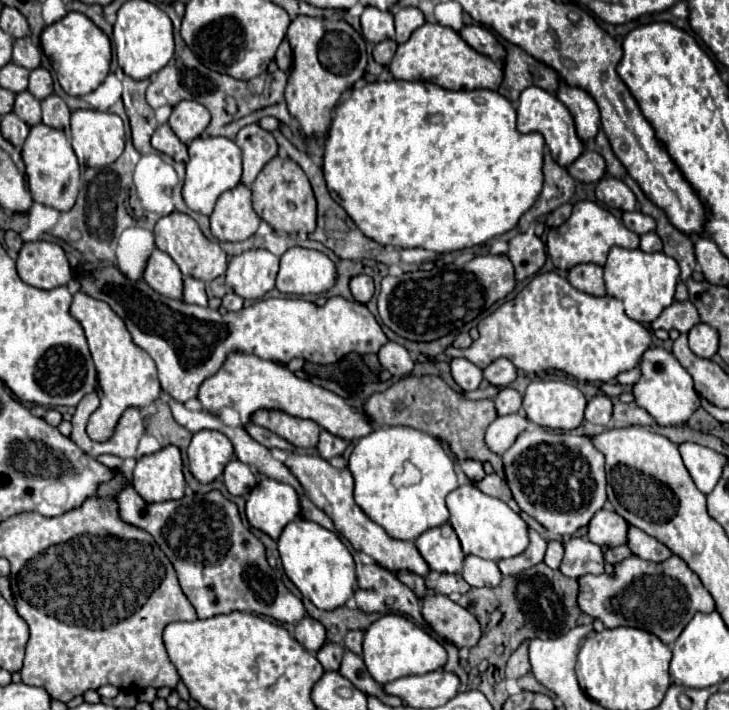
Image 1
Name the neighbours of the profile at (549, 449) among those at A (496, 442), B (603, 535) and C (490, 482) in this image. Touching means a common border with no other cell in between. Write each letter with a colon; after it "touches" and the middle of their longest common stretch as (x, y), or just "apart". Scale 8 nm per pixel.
A: touches (516, 439)
B: touches (593, 515)
C: touches (508, 485)

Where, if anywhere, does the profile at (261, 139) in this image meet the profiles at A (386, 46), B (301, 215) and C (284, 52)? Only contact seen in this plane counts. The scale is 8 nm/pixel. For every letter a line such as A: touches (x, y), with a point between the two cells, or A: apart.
A: apart
B: touches (262, 168)
C: apart

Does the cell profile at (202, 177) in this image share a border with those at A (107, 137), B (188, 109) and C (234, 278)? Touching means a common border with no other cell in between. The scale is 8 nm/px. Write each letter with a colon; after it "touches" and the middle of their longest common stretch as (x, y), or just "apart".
A: apart
B: touches (194, 138)
C: apart

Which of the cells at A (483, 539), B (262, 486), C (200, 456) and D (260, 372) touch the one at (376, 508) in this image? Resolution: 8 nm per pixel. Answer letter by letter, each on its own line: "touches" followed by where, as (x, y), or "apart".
A: touches (446, 504)
B: apart
C: apart
D: touches (363, 435)

